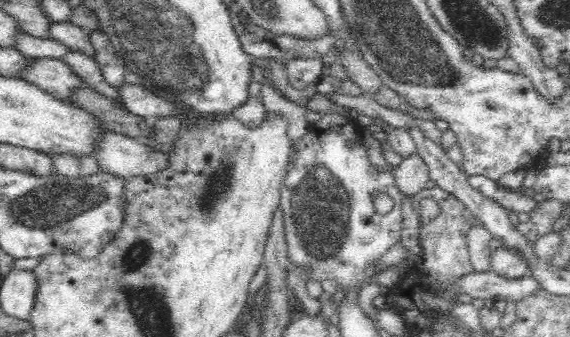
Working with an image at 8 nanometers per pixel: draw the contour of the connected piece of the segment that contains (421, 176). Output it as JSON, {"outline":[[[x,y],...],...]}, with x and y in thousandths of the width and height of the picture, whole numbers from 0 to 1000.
{"outline":[[[730,448],[704,481],[688,507],[691,540],[709,582],[723,585],[735,567],[751,558],[754,534],[753,496]]]}

